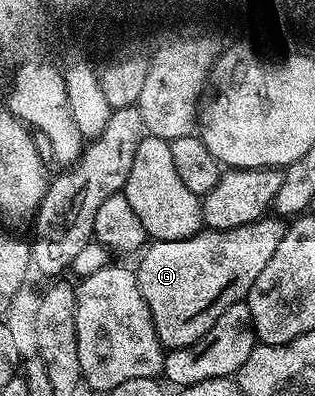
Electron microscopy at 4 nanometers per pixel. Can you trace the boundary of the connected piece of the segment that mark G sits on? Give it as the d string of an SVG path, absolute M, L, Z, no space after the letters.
M267 215L252 223L244 223L244 227L231 229L203 228L196 235L179 241L154 241L141 250L137 258L136 272L138 286L144 295L144 303L148 303L148 311L152 315L152 323L163 350L169 351L188 347L196 343L209 329L228 311L228 307L237 301L245 301L252 283L260 276L260 271L272 259L276 247L280 247L280 239L284 239L287 231L285 224L277 221L279 218Z

